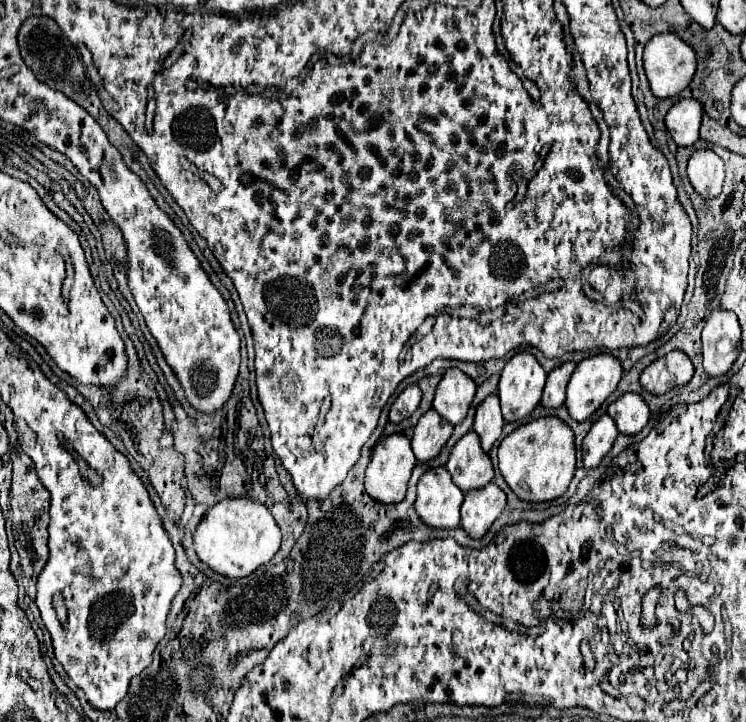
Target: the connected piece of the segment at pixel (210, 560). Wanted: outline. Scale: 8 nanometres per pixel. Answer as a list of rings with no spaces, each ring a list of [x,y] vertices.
[[[226,498],[212,506],[194,534],[198,558],[214,572],[228,578],[244,578],[256,568],[268,564],[280,548],[282,532],[270,510],[252,498]]]

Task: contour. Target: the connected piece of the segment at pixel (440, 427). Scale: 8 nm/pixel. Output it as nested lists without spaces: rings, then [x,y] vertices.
[[[428,410],[426,414],[422,414],[412,436],[412,450],[416,460],[426,462],[438,456],[442,446],[452,436],[452,430],[454,426],[446,422],[436,410]]]

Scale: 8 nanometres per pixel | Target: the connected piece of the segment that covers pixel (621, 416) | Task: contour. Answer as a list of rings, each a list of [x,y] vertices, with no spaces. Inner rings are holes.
[[[624,394],[608,406],[610,418],[616,422],[620,434],[638,434],[650,418],[650,410],[640,394]]]

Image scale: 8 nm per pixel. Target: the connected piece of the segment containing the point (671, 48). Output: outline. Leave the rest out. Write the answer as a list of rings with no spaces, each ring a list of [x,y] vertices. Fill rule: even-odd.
[[[664,32],[662,36],[652,36],[644,48],[644,70],[650,82],[650,90],[656,98],[672,98],[678,96],[692,80],[696,72],[696,56],[694,50],[680,40],[672,32]]]

